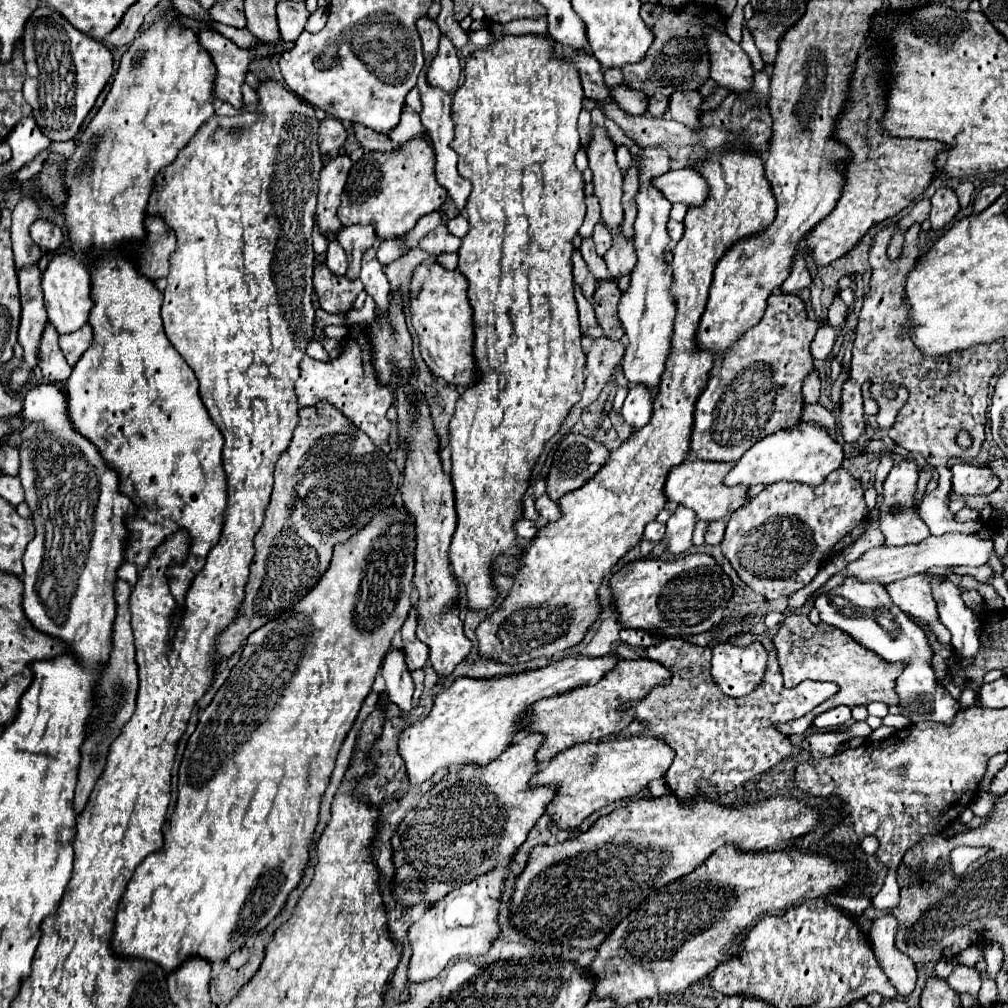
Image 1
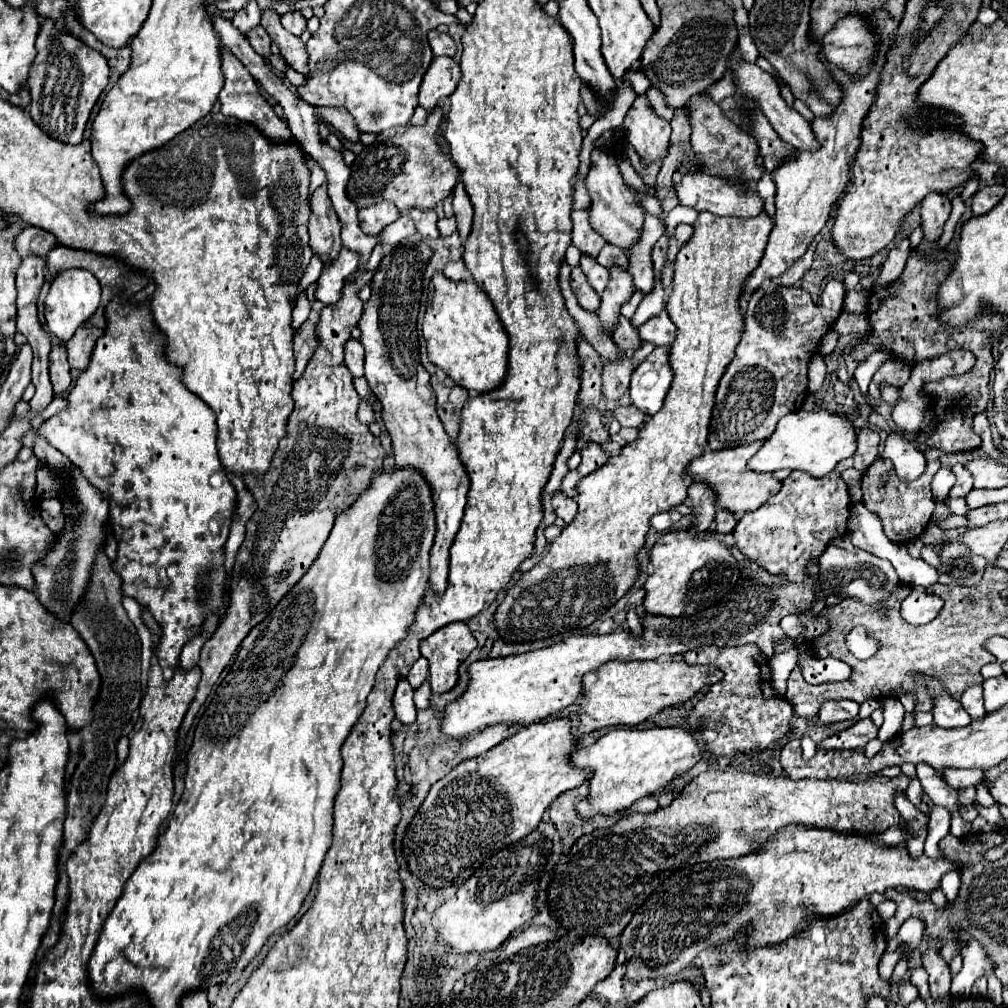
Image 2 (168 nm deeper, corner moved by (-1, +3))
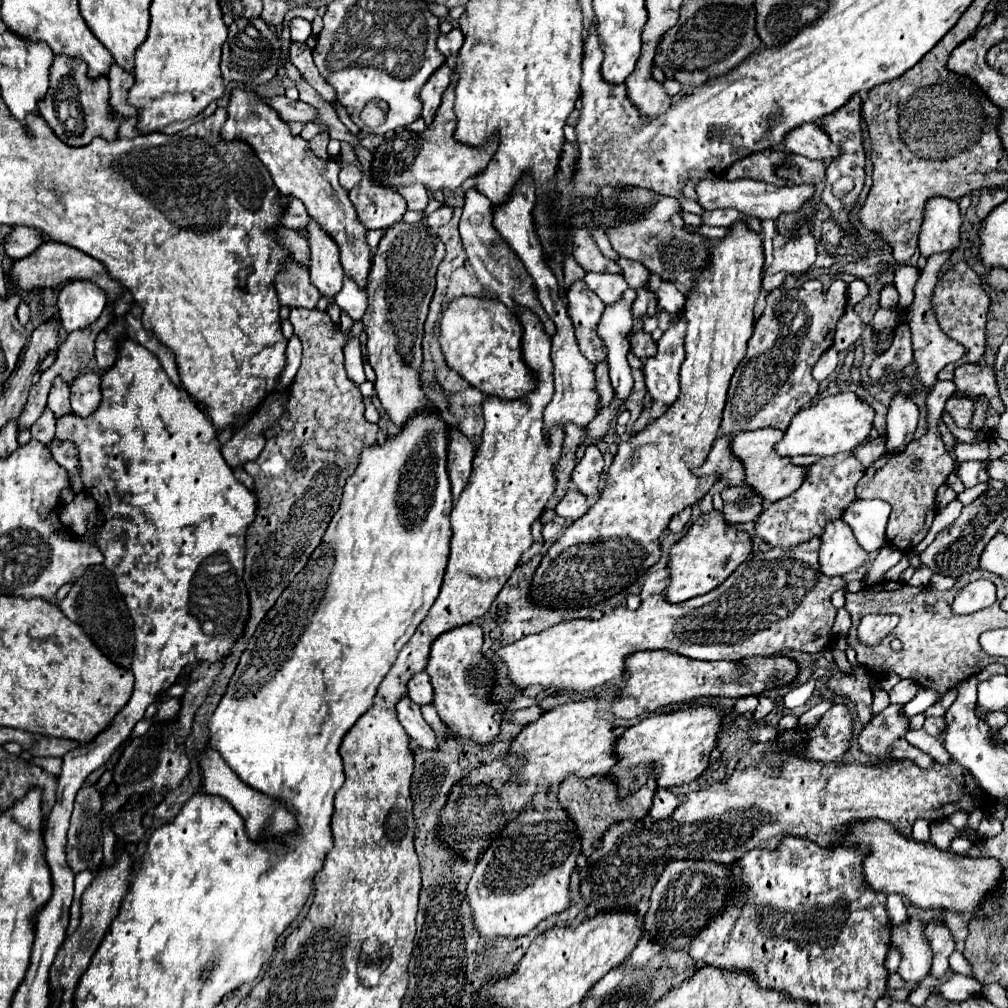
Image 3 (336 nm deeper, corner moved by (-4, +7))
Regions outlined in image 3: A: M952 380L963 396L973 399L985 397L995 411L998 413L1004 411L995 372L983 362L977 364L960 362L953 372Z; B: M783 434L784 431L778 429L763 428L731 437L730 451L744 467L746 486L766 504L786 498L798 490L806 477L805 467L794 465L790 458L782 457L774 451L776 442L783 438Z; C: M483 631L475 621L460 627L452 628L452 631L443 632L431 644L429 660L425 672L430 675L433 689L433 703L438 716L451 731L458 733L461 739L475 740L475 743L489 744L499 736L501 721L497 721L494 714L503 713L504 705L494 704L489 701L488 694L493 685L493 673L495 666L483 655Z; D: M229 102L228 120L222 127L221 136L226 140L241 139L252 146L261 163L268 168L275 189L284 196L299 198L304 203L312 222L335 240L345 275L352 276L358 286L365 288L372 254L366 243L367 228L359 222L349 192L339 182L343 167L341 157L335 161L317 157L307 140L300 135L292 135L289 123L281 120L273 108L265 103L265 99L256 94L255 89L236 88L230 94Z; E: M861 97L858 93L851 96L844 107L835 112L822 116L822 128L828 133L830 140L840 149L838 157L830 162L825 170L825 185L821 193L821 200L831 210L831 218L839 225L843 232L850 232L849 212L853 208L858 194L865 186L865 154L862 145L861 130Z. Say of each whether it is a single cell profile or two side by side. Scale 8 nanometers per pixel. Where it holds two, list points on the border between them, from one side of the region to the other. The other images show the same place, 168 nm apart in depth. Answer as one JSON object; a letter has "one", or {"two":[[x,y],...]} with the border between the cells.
{"A":"one","B":"one","C":"one","D":"one","E":"one"}

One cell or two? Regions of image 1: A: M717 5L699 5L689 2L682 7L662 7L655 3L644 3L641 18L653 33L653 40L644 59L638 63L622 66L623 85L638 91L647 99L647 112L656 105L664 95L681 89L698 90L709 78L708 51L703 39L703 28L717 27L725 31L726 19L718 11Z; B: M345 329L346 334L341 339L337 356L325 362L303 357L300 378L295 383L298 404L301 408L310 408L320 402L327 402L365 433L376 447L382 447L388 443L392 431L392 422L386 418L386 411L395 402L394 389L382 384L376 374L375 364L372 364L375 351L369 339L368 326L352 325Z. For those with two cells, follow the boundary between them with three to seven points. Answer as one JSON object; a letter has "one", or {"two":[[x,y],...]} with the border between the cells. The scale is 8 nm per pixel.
{"A":"one","B":"one"}

